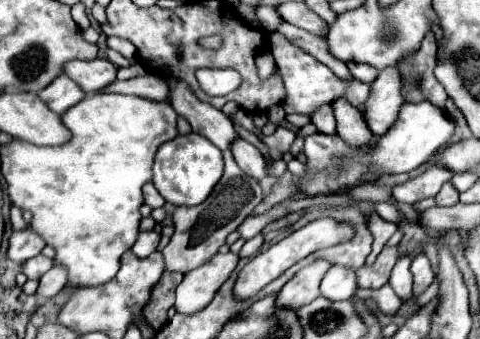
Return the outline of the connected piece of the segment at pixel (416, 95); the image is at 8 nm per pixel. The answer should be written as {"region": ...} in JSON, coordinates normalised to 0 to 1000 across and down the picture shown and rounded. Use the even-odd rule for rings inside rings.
{"region":[[[890,100],[873,153],[848,165],[827,189],[827,206],[840,230],[840,271],[848,301],[894,295],[906,313],[927,319],[931,277],[902,224],[906,195],[910,195],[910,124],[902,100]]]}

